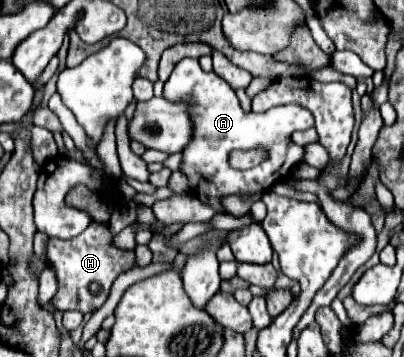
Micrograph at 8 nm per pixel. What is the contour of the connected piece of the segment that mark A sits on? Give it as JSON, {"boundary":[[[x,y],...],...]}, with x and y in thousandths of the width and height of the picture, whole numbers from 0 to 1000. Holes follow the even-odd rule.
{"boundary":[[[455,162],[406,235],[406,275],[421,286],[465,286],[465,319],[475,336],[475,387],[450,415],[446,482],[465,499],[465,532],[510,577],[535,594],[559,594],[550,577],[554,549],[629,549],[649,543],[683,515],[683,504],[713,499],[723,471],[743,454],[748,409],[733,409],[718,381],[733,364],[757,364],[777,353],[777,325],[743,291],[703,291],[668,303],[653,319],[604,314],[584,258],[530,202],[505,202],[490,168]],[[658,415],[663,448],[609,482],[579,476],[564,459],[564,431],[574,420]]]}

